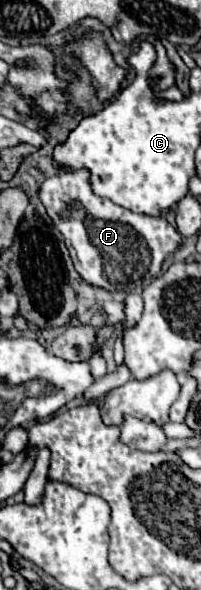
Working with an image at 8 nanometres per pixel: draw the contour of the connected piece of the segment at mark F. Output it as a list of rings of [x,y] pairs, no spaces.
[[[74,170],[74,172],[60,172],[48,180],[42,182],[40,186],[40,200],[52,218],[52,224],[60,230],[64,236],[64,244],[74,260],[74,268],[80,274],[80,278],[94,288],[104,288],[108,292],[132,292],[138,286],[150,284],[162,270],[162,262],[166,256],[176,252],[176,248],[182,242],[182,236],[178,230],[168,224],[166,218],[160,216],[146,216],[146,214],[134,214],[132,210],[126,210],[108,198],[96,196],[90,190],[90,174],[86,170]]]

